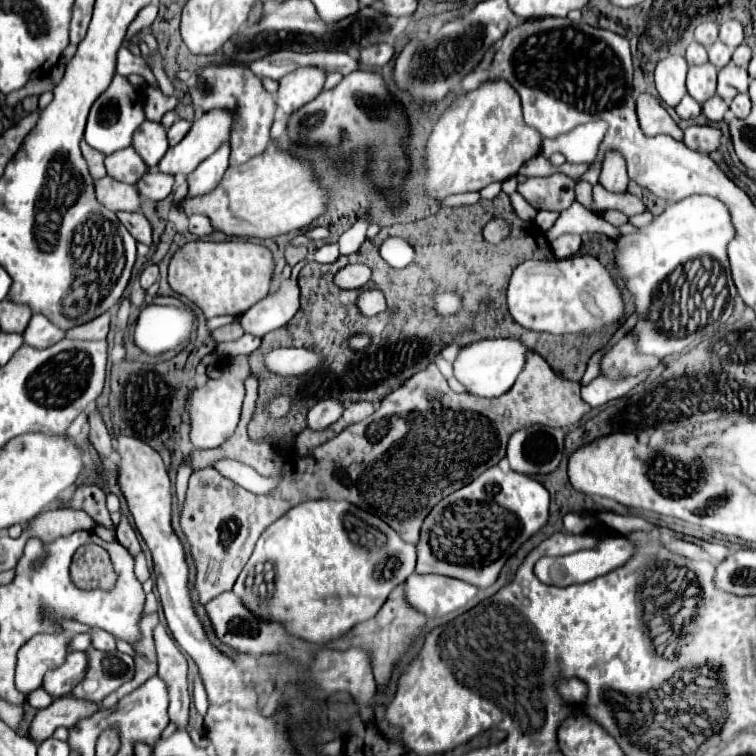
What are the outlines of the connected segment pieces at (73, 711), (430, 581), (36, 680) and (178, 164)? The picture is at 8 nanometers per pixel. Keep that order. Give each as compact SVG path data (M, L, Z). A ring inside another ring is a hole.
M74 695L58 697L50 707L36 713L28 733L36 743L42 743L44 739L52 737L58 727L74 727L80 723L80 719L88 719L96 709L100 709L100 705L86 699L76 699Z
M412 573L404 583L406 601L428 619L438 619L464 607L476 593L478 587L444 575Z
M66 631L34 635L18 651L16 687L22 693L38 689L48 671L64 665L68 651L70 651L70 635Z
M214 109L204 113L198 121L192 123L188 135L166 151L158 163L158 171L168 175L192 173L200 161L210 157L224 141L228 141L230 125L232 115L228 115L228 111Z

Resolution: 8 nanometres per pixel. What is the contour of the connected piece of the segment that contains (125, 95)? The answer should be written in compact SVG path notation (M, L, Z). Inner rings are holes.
M114 75L110 87L94 101L94 105L90 109L84 139L90 147L102 151L104 155L110 155L114 151L120 151L120 149L126 149L128 145L132 145L132 135L134 135L136 127L140 127L140 123L144 123L144 121L146 121L146 115L144 115L142 93L132 83L128 83L126 77Z

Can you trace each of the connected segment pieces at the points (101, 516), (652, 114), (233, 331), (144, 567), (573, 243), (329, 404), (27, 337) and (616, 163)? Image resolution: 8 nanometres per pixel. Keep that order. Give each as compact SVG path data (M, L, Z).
M94 483L78 485L76 491L72 493L72 497L66 501L66 507L80 509L80 511L88 513L96 525L102 525L110 531L116 531L116 525L112 523L110 513L106 509L106 493Z
M650 93L638 95L636 111L638 111L638 119L640 119L640 127L642 127L644 135L654 137L654 135L666 133L678 141L682 139L682 129L668 115L668 111L660 105L660 101L656 97L652 97Z
M232 323L232 325L226 325L226 327L220 327L220 329L212 331L212 337L216 341L236 341L242 335L244 335L244 329L238 323Z
M138 553L138 555L134 557L134 561L136 561L136 565L134 565L134 573L136 573L138 581L140 581L140 583L144 583L144 581L150 577L148 563L146 563L146 555L144 555L144 553Z
M564 235L564 237L558 237L556 241L552 241L550 245L552 245L552 251L554 251L554 255L558 259L572 257L580 249L580 237L576 237L576 235Z
M322 399L318 401L310 411L308 411L308 427L310 429L326 429L328 425L332 425L334 421L340 419L344 407L338 399Z
M38 313L30 319L28 329L24 331L24 343L38 349L46 349L64 337L66 337L64 329L56 327L48 317L38 315Z
M608 153L602 165L600 173L600 185L610 193L624 193L628 187L628 175L626 175L626 163L620 157L620 153Z

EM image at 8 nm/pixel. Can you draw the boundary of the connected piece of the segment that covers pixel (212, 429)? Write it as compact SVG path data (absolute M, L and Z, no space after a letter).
M232 357L222 365L222 377L210 379L204 387L194 389L190 405L190 441L198 449L220 447L228 441L238 425L240 409L244 401L244 375L248 375L248 357Z

